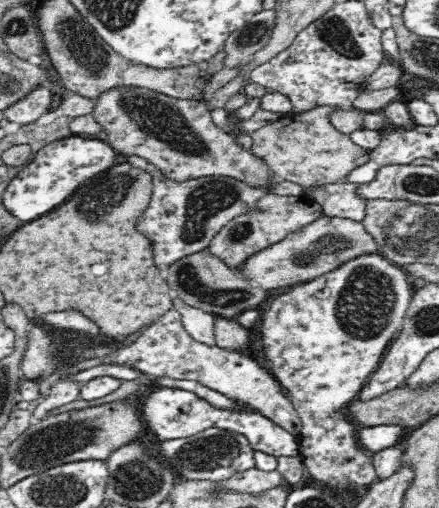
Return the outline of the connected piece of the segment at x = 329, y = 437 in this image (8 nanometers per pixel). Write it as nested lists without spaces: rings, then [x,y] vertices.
[[[380,252],[363,254],[342,263],[338,268],[311,281],[299,283],[290,292],[272,300],[262,318],[262,350],[270,360],[274,378],[286,390],[301,420],[298,435],[300,457],[310,476],[336,488],[350,492],[356,486],[369,486],[377,480],[370,450],[360,444],[358,426],[346,414],[348,404],[356,400],[362,387],[377,369],[387,346],[402,328],[414,294],[403,266],[390,262]]]

